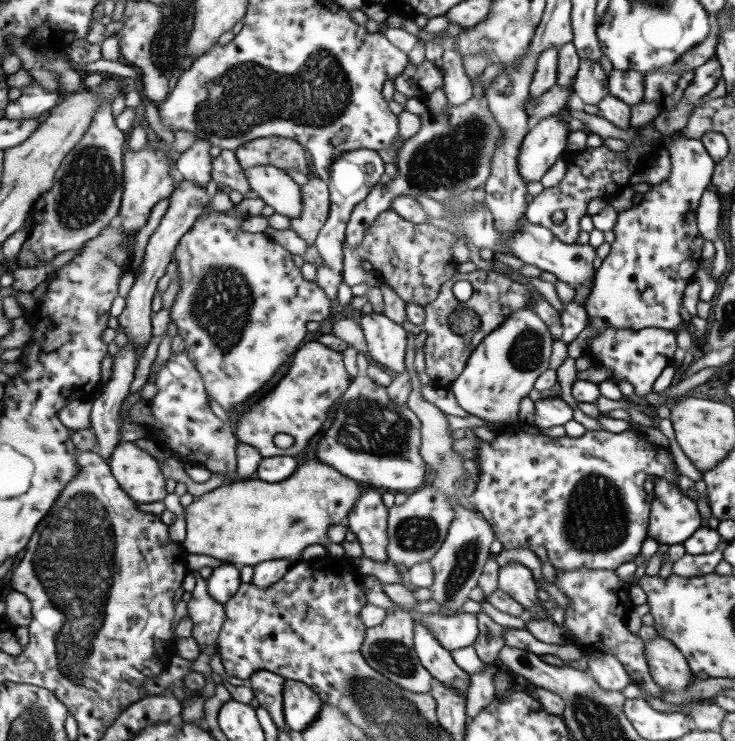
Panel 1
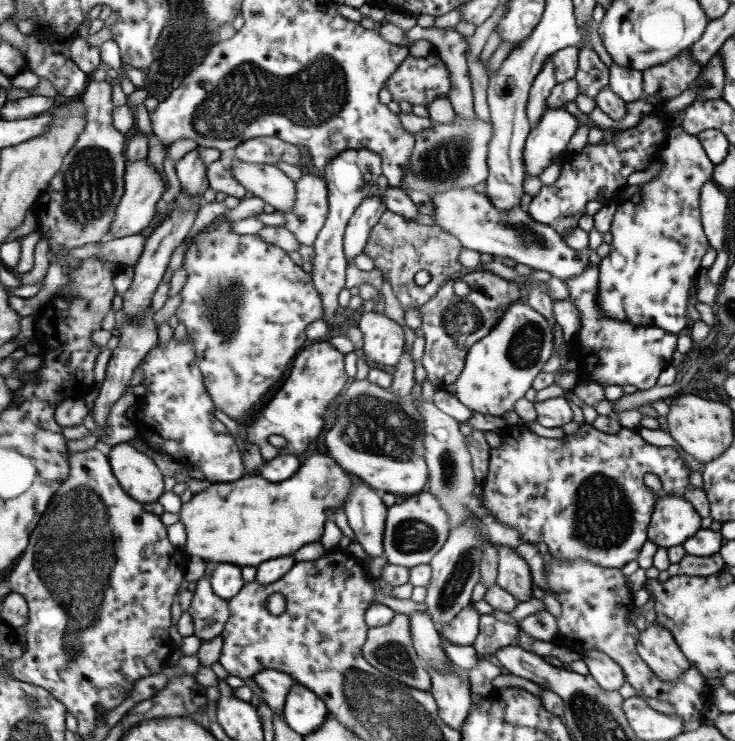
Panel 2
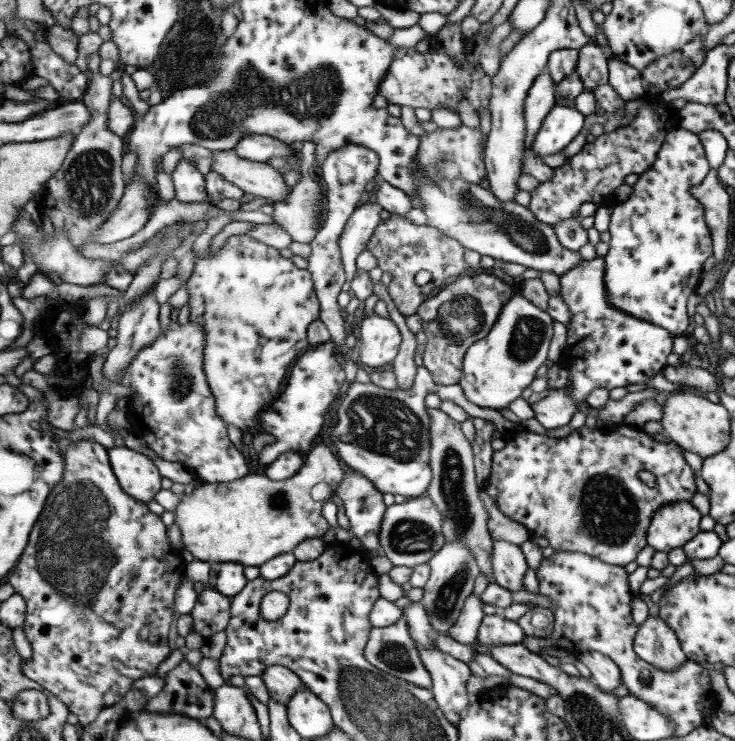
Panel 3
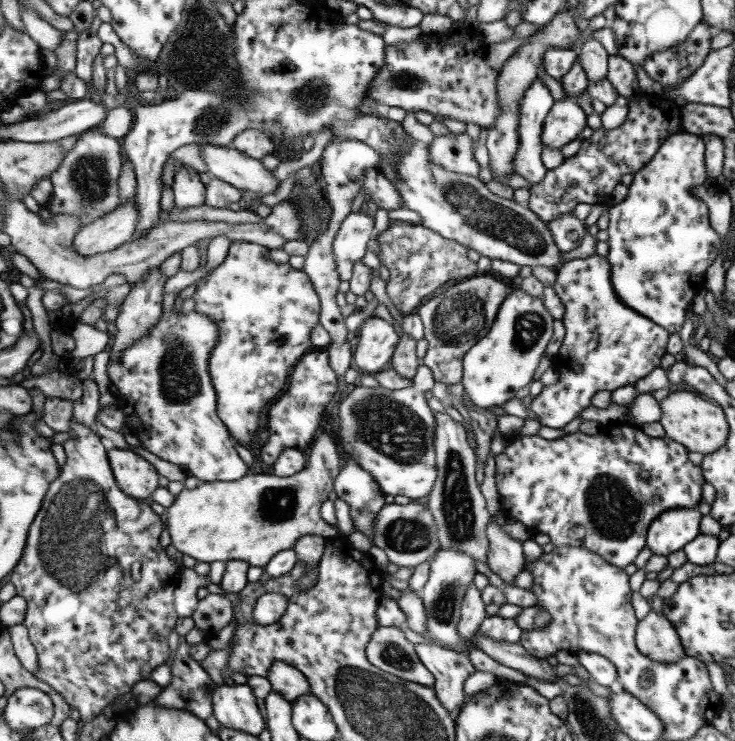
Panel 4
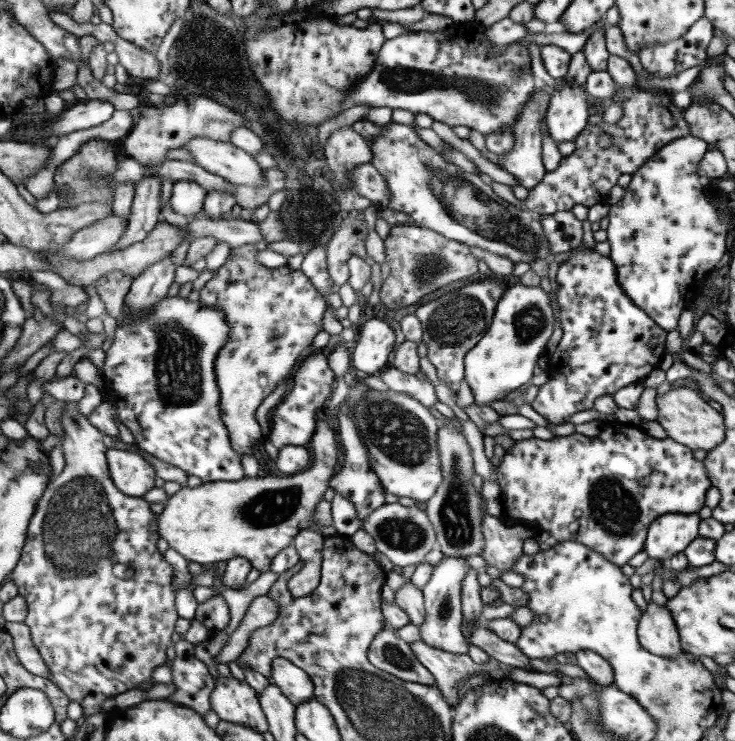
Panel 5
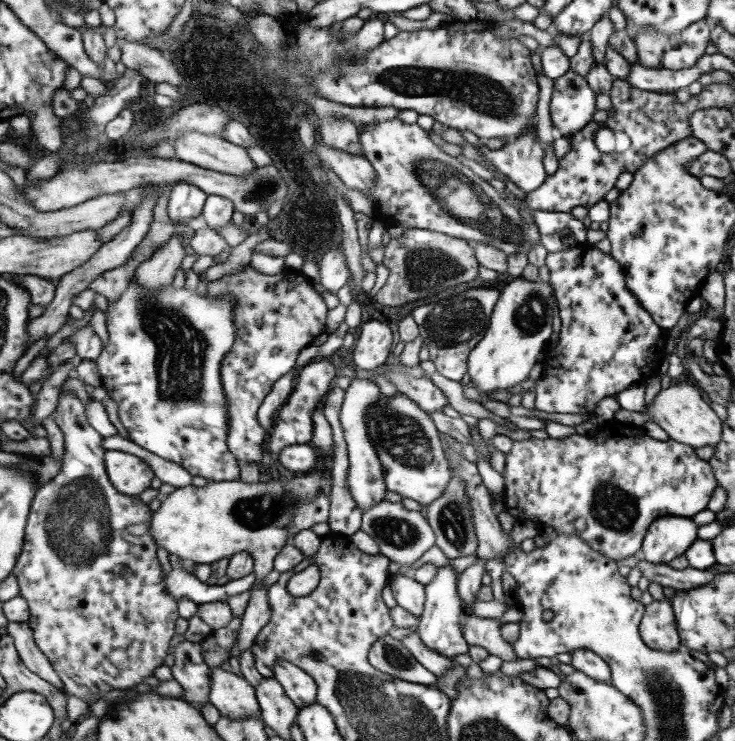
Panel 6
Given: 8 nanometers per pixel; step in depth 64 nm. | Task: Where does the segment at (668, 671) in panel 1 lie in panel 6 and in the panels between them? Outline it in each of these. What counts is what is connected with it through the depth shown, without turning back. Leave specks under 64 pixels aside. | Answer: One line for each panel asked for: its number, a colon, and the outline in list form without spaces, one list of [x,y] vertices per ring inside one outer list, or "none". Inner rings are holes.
2: [[[657,622],[647,624],[639,634],[635,654],[653,670],[653,674],[663,682],[677,682],[691,664],[675,646],[671,632]]]
3: [[[647,616],[641,628],[637,628],[633,638],[633,652],[639,660],[649,662],[659,670],[677,670],[687,662],[675,632],[661,618],[651,616]]]
4: [[[649,612],[637,622],[635,648],[645,660],[651,662],[679,662],[683,660],[683,648],[673,624],[657,612]]]
5: [[[653,602],[647,604],[647,610],[639,618],[637,642],[643,652],[659,658],[677,658],[683,652],[671,612],[665,606],[655,606]]]
6: [[[667,598],[645,606],[645,614],[639,622],[639,638],[653,652],[679,652],[679,632]]]

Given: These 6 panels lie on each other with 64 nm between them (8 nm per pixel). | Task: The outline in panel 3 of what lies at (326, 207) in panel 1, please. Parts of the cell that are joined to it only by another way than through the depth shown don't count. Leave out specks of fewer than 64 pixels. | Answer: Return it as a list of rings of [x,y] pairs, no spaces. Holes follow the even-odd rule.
[[[305,140],[303,144],[299,144],[299,152],[301,152],[301,180],[293,186],[293,192],[289,196],[289,200],[285,202],[277,202],[273,204],[275,208],[275,214],[273,214],[273,224],[279,224],[283,226],[283,230],[287,230],[295,242],[305,242],[305,244],[311,244],[317,234],[321,232],[321,226],[323,226],[323,212],[325,212],[325,192],[323,192],[323,186],[319,182],[315,182],[307,170],[317,162],[315,158],[315,142],[311,140]]]

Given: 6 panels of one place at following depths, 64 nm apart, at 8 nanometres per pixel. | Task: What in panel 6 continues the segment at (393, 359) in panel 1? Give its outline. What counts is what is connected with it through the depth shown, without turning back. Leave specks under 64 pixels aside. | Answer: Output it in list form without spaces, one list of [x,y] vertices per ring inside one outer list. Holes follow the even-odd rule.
[[[369,320],[361,324],[355,332],[353,342],[353,364],[359,370],[375,370],[377,366],[385,364],[389,352],[393,350],[393,334],[387,328],[387,324],[379,320]]]

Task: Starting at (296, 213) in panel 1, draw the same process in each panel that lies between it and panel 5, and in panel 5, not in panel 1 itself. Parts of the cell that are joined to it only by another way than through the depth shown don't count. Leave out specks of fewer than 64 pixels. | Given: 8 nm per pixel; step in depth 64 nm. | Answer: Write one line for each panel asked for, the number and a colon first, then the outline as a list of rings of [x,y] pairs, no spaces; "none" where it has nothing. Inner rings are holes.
2: [[[233,162],[233,176],[245,184],[245,188],[255,196],[263,198],[277,212],[289,212],[297,206],[297,184],[277,166],[271,164],[249,164]]]
3: [[[213,150],[213,170],[225,180],[235,182],[247,194],[255,194],[255,198],[269,198],[273,204],[289,200],[293,192],[277,168],[245,160],[235,150]]]
4: [[[199,144],[203,152],[203,162],[207,164],[207,172],[213,178],[233,184],[243,192],[257,192],[261,196],[273,194],[279,190],[279,180],[271,170],[263,166],[261,160],[243,154],[235,146],[215,146],[215,144]]]
5: [[[197,136],[191,144],[183,146],[189,150],[195,164],[205,168],[207,172],[225,178],[225,182],[233,182],[237,186],[265,186],[265,172],[259,162],[247,150],[235,146],[233,142],[221,142]]]

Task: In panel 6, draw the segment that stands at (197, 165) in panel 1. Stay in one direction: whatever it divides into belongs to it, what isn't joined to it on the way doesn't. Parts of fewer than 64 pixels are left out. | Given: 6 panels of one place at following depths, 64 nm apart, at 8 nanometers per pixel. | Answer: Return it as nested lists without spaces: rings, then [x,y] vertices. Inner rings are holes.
[[[175,184],[171,190],[171,204],[169,204],[169,216],[173,222],[187,222],[191,224],[193,218],[197,218],[203,212],[203,206],[207,204],[207,192],[193,184]]]

